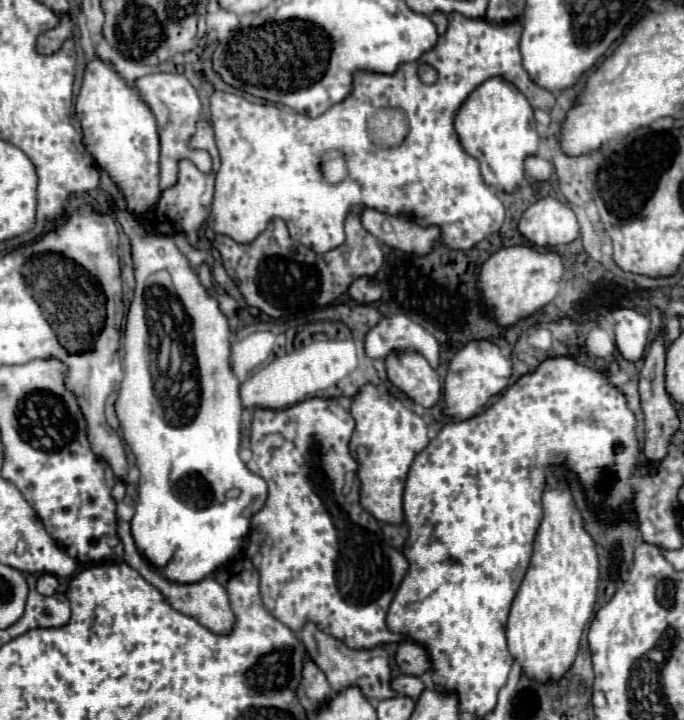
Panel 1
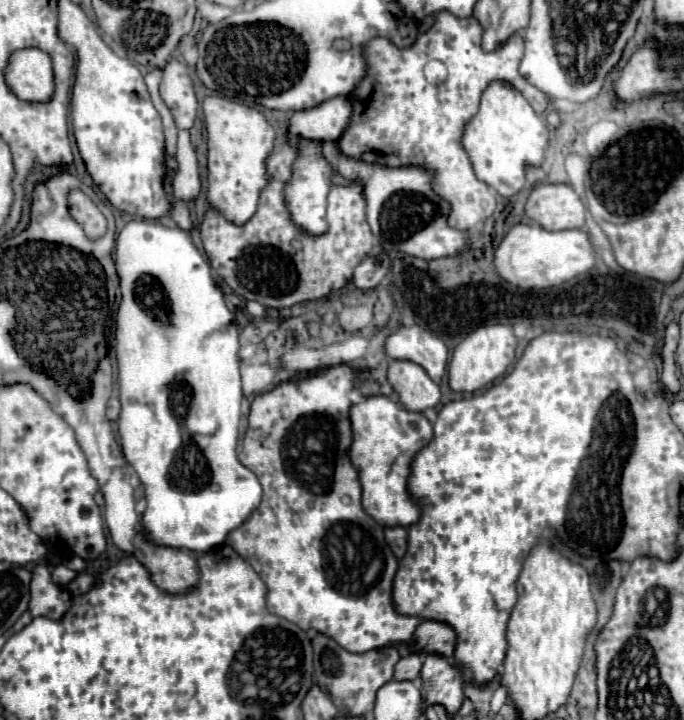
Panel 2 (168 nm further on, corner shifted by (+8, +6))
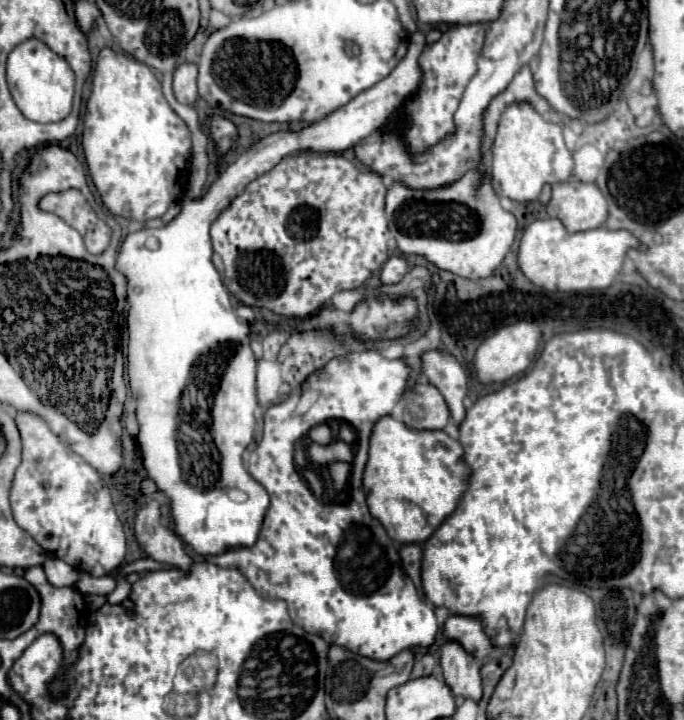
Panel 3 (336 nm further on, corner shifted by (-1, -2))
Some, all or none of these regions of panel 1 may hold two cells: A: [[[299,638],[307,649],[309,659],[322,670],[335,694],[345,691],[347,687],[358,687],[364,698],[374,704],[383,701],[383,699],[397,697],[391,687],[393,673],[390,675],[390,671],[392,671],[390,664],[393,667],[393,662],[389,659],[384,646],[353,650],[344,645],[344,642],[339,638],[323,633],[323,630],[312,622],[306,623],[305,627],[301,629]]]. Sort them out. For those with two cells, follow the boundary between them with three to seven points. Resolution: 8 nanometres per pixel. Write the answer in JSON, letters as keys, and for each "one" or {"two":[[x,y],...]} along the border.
{"A":"one"}

